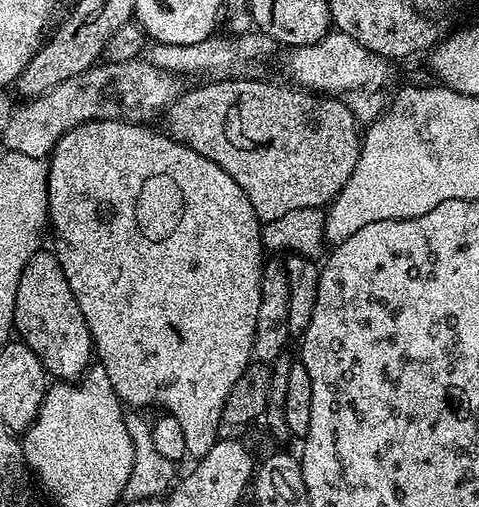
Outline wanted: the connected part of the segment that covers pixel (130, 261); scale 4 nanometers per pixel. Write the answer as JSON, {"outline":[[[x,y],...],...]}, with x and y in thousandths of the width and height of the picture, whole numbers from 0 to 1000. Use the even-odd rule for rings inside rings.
{"outline":[[[186,239],[173,247],[159,249],[150,258],[142,258],[129,268],[117,282],[113,300],[100,312],[104,327],[104,343],[100,345],[100,408],[104,410],[100,444],[109,460],[113,452],[111,497],[121,501],[125,527],[134,527],[134,542],[142,550],[142,566],[150,566],[150,582],[159,582],[159,598],[167,598],[167,613],[175,613],[175,637],[184,637],[194,694],[217,724],[217,732],[242,771],[246,789],[263,803],[271,803],[271,799],[330,797],[332,809],[357,815],[361,822],[376,826],[376,844],[384,850],[384,866],[388,868],[395,899],[399,903],[405,901],[405,905],[420,905],[430,901],[434,890],[443,890],[443,882],[459,868],[455,844],[466,844],[468,838],[463,813],[468,811],[468,795],[476,787],[476,771],[484,771],[484,763],[493,763],[493,748],[501,748],[501,740],[509,740],[509,732],[526,718],[530,663],[534,661],[534,621],[543,613],[543,558],[547,556],[547,527],[551,521],[551,505],[547,507],[547,501],[551,501],[547,444],[541,438],[534,416],[526,408],[526,400],[518,393],[518,385],[509,385],[509,377],[493,361],[493,353],[484,353],[484,345],[476,345],[476,337],[451,329],[451,321],[443,321],[443,314],[426,314],[426,306],[401,298],[401,290],[378,286],[376,280],[365,278],[361,270],[344,260],[319,262],[309,249],[311,245],[282,243],[278,239]]]}

